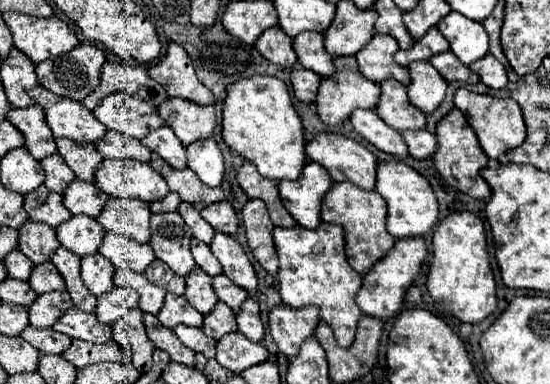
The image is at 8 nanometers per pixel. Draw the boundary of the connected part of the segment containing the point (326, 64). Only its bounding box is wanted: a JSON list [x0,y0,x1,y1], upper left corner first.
[294,31,336,77]

